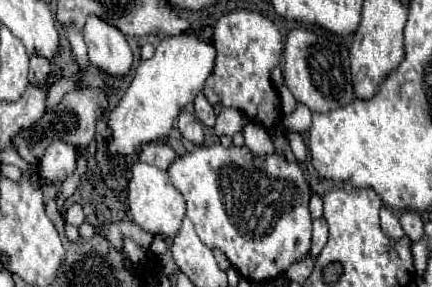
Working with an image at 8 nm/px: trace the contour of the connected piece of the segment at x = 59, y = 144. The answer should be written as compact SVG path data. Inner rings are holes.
M53 141L39 161L39 177L43 183L61 183L75 171L77 149L63 141Z

